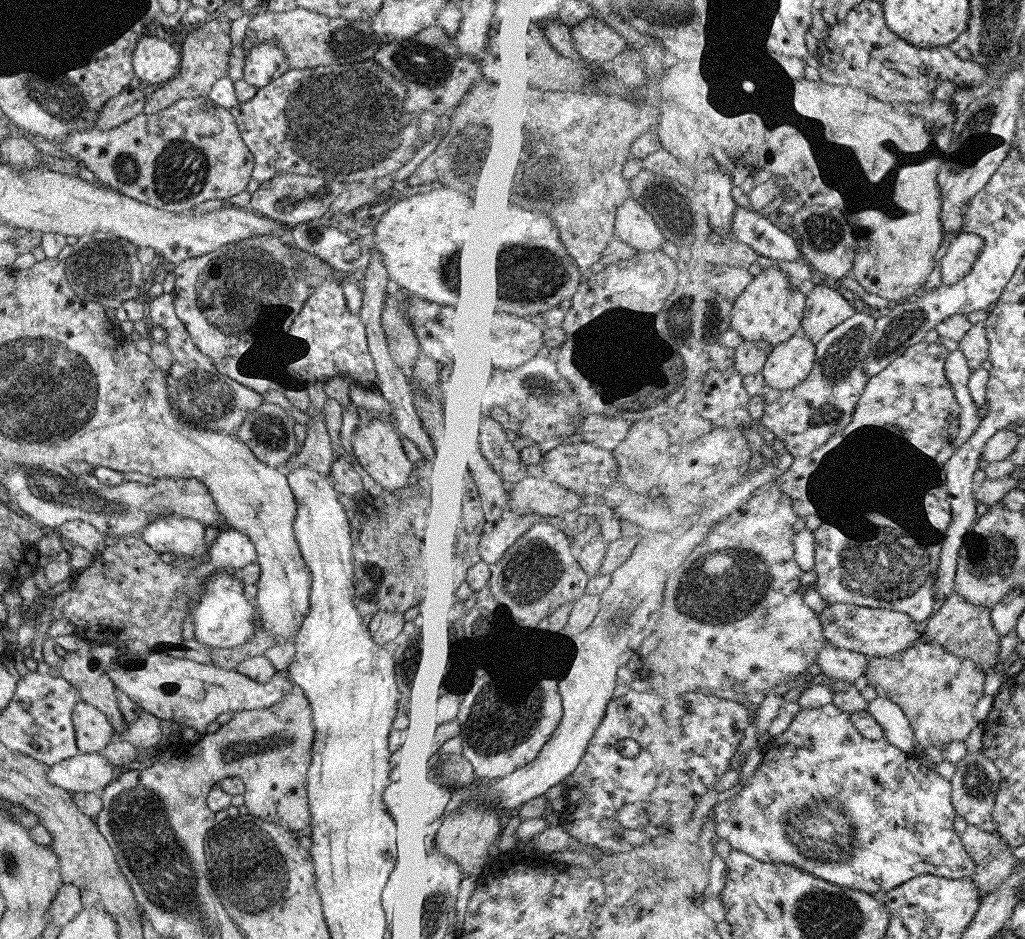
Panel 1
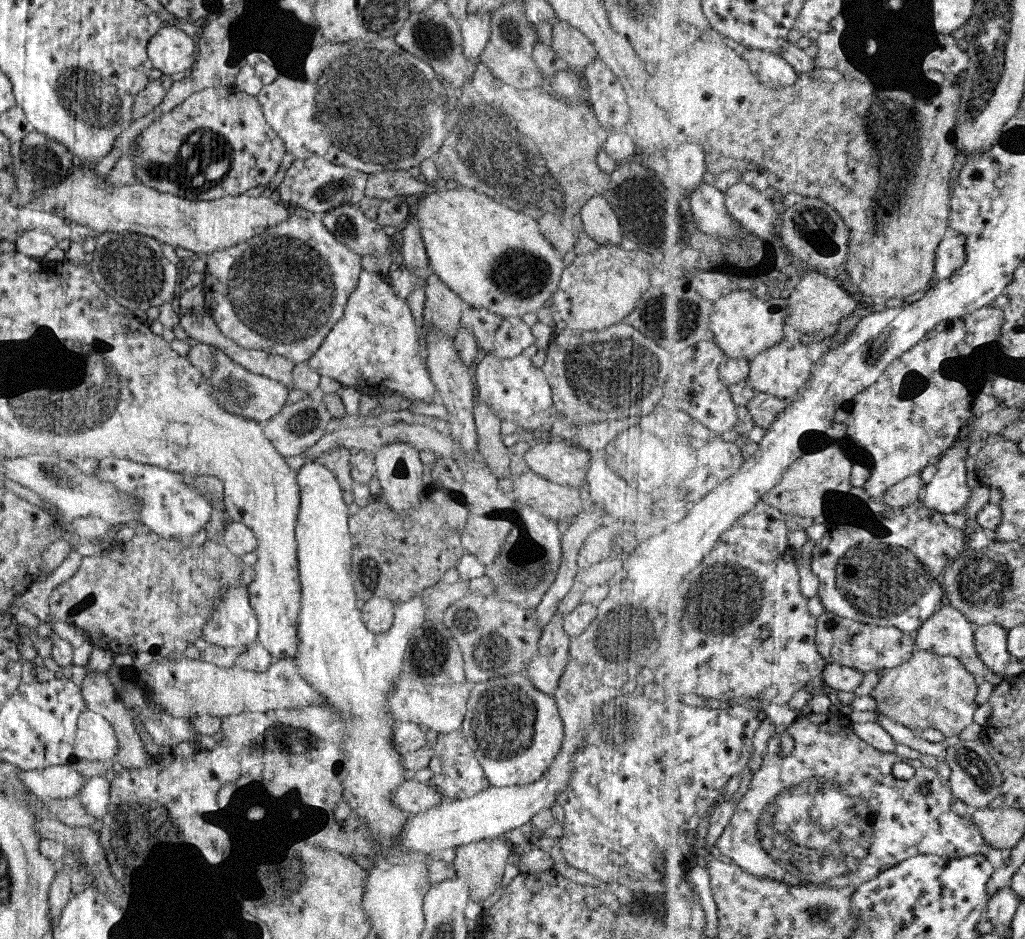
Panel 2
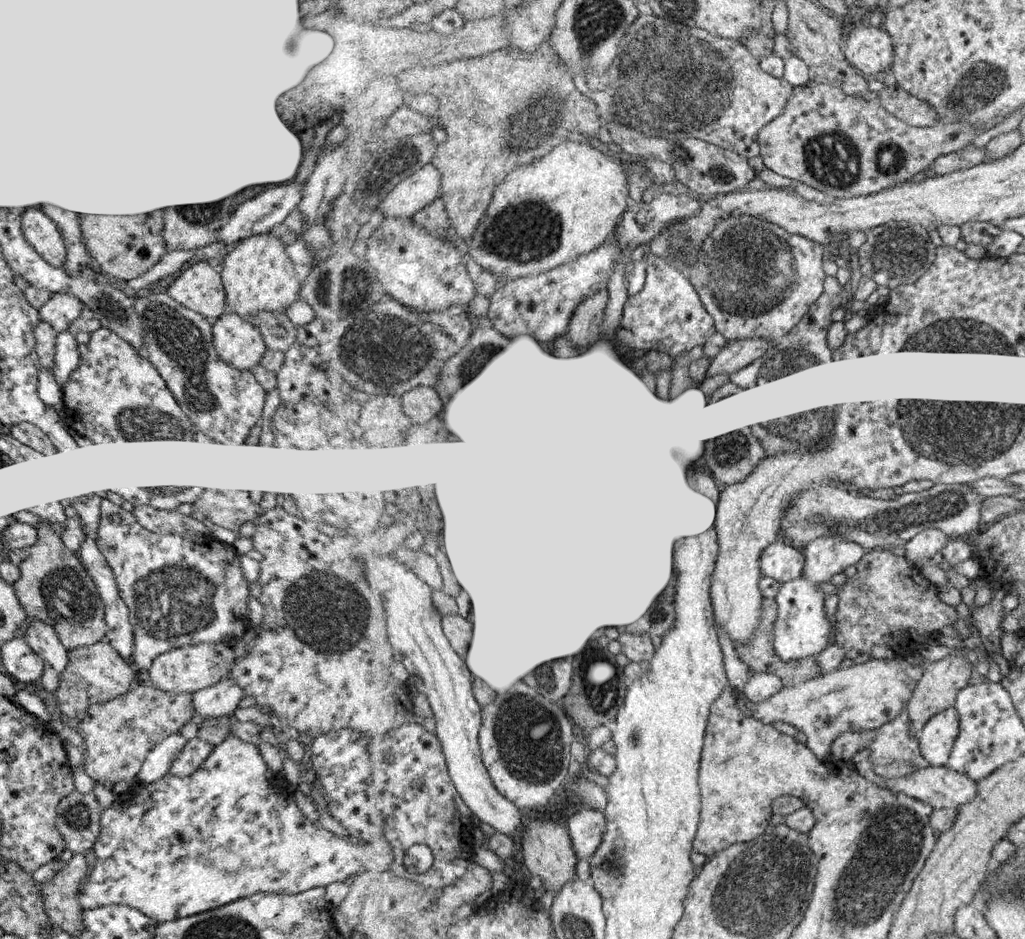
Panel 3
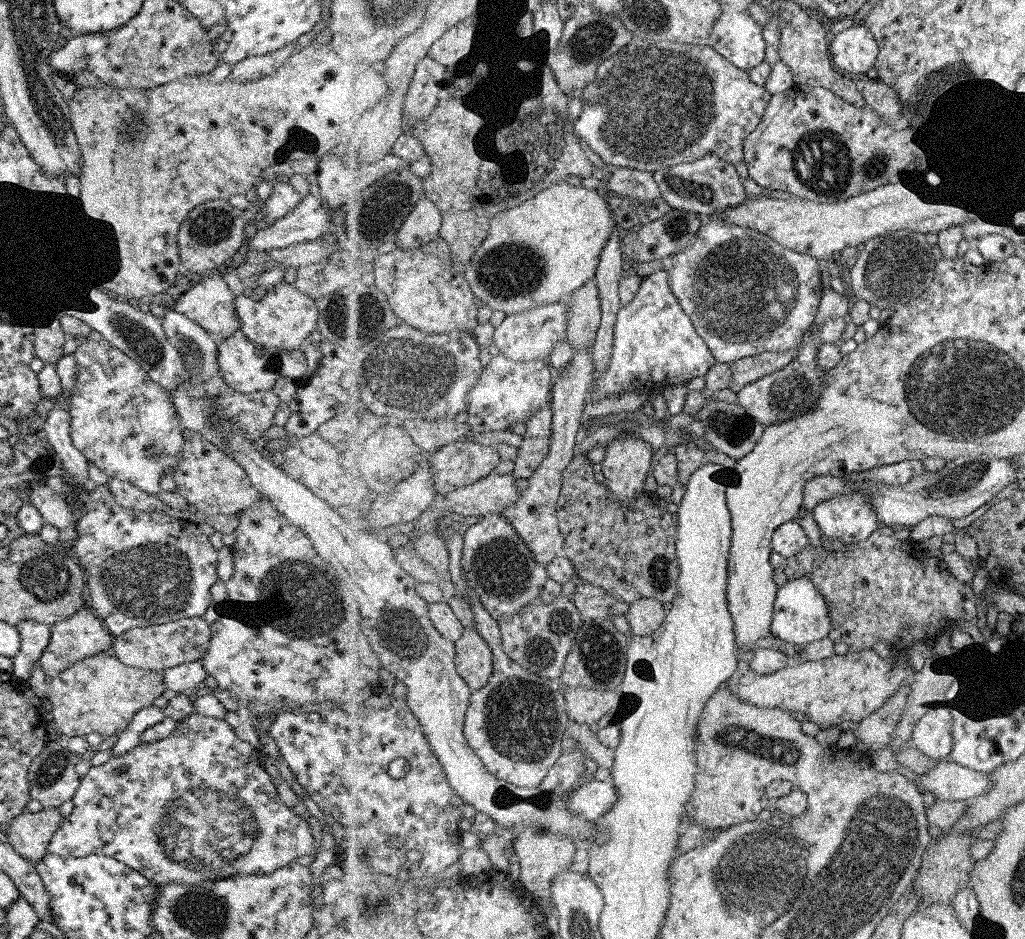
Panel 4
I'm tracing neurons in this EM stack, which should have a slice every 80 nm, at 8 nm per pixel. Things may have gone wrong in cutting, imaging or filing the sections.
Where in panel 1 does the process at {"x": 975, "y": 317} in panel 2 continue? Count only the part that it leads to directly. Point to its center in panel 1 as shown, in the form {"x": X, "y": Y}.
{"x": 975, "y": 346}

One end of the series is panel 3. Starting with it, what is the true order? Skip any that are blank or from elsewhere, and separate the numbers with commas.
3, 1, 4, 2

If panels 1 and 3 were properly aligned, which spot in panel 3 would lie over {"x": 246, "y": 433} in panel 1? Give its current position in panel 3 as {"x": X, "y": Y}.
{"x": 750, "y": 447}

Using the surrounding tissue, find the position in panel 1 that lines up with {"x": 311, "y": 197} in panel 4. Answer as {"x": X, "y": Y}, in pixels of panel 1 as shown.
{"x": 738, "y": 197}

